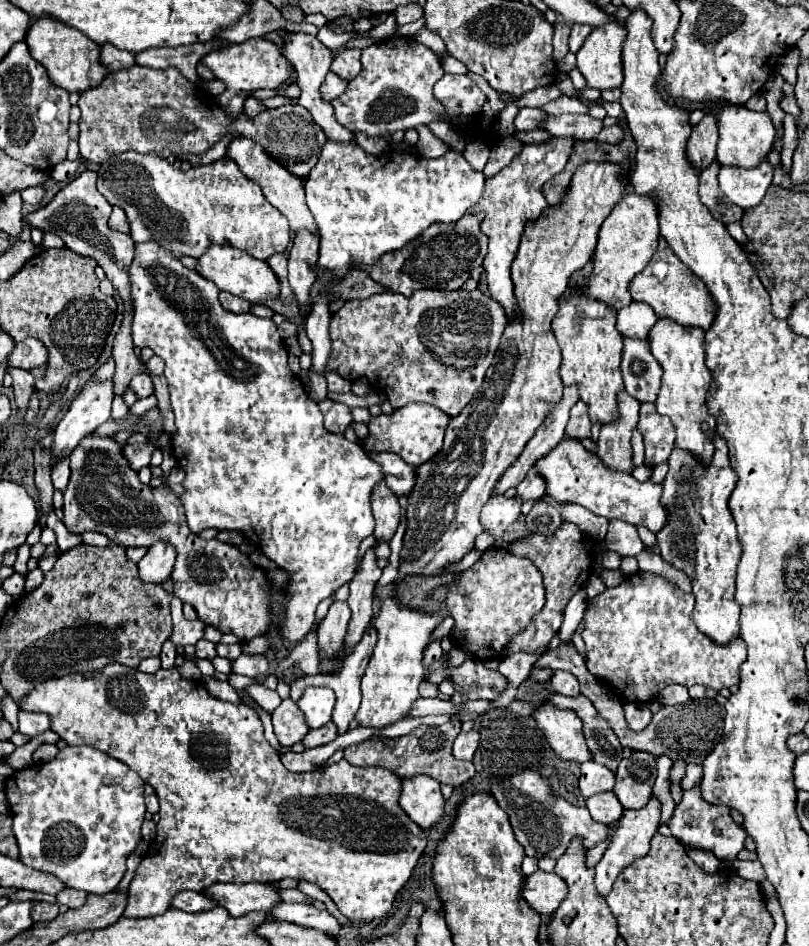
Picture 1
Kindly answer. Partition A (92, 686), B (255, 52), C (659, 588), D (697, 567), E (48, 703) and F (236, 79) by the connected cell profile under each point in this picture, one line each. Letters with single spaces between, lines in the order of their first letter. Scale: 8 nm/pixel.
A E
B F
C
D

